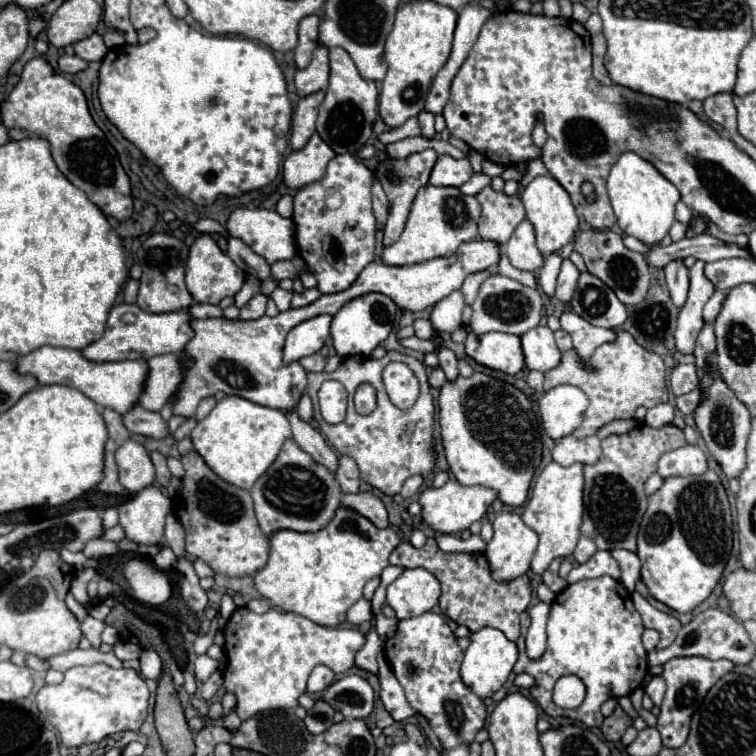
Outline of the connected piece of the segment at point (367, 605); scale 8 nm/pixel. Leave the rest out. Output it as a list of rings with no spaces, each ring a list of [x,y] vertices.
[[[361,598],[359,602],[355,602],[349,610],[347,610],[347,622],[353,626],[359,626],[363,622],[369,622],[371,618],[371,602],[367,602],[365,598]]]

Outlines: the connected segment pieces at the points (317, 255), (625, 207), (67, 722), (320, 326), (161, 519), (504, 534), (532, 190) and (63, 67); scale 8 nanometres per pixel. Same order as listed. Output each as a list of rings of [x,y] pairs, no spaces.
[[[351,154],[335,156],[321,180],[303,186],[295,194],[295,240],[297,252],[317,278],[321,294],[349,288],[359,272],[373,260],[375,216],[371,212],[373,172]]]
[[[623,152],[613,164],[607,178],[607,192],[617,216],[619,228],[637,240],[653,246],[669,232],[675,222],[675,204],[681,200],[679,190],[647,160],[635,152]]]
[[[107,664],[69,668],[61,684],[47,684],[35,694],[39,712],[59,730],[61,744],[67,748],[95,744],[115,732],[139,730],[147,718],[147,702],[149,688],[137,670],[117,670]]]
[[[321,314],[321,316],[315,316],[311,320],[297,324],[285,340],[283,362],[289,364],[303,356],[311,356],[319,352],[325,340],[329,338],[329,324],[331,324],[329,314]]]
[[[147,486],[119,506],[119,524],[125,536],[137,544],[157,544],[163,540],[165,516],[171,500],[157,486]]]
[[[499,512],[497,518],[493,520],[493,538],[491,542],[487,544],[485,548],[485,558],[489,560],[489,566],[491,566],[491,576],[495,580],[501,580],[501,582],[507,582],[507,580],[513,580],[521,574],[525,574],[531,566],[531,558],[535,554],[535,548],[537,548],[537,532],[531,530],[519,514],[515,512]]]
[[[537,176],[533,178],[523,190],[521,190],[521,202],[525,204],[527,210],[527,220],[535,228],[537,236],[537,246],[543,256],[549,256],[555,250],[561,250],[565,244],[569,244],[577,230],[579,230],[579,218],[575,214],[575,208],[571,204],[569,194],[565,188],[553,178],[553,176]]]
[[[61,56],[59,58],[59,70],[61,72],[67,72],[67,74],[77,74],[77,72],[81,72],[81,70],[85,70],[87,68],[87,62],[85,60],[81,60],[79,56]]]

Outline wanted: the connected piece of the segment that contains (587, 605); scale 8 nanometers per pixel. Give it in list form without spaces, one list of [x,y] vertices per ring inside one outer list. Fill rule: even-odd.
[[[611,576],[569,584],[561,594],[557,594],[557,598],[551,604],[545,654],[537,660],[529,660],[525,652],[525,644],[517,644],[519,660],[513,672],[515,674],[527,672],[535,678],[537,684],[531,688],[531,696],[549,716],[553,718],[567,716],[591,728],[601,726],[603,722],[603,716],[599,712],[601,704],[611,696],[627,696],[641,686],[649,670],[647,652],[641,642],[641,634],[645,628],[641,624],[641,616],[633,606],[631,594],[625,590],[625,598],[623,598],[619,590],[625,588],[621,586],[619,580]],[[621,610],[623,610],[623,620],[621,620]],[[563,674],[577,674],[587,686],[587,696],[585,702],[581,704],[581,710],[573,710],[573,712],[563,710],[551,702],[553,684]]]

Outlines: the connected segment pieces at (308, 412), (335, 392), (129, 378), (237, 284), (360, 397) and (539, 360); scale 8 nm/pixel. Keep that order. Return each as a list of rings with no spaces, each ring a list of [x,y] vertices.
[[[303,394],[303,396],[301,396],[301,400],[299,400],[299,404],[297,404],[297,414],[299,414],[303,420],[311,420],[311,418],[313,418],[309,394]]]
[[[327,380],[319,388],[319,406],[321,414],[329,424],[339,424],[345,420],[347,412],[347,392],[341,382]]]
[[[41,346],[31,354],[17,358],[17,372],[31,374],[39,384],[63,384],[77,388],[101,408],[111,408],[119,414],[125,414],[137,402],[137,392],[141,392],[141,380],[145,380],[145,364],[147,362],[143,360],[97,364],[85,360],[79,350]]]
[[[201,234],[193,242],[185,268],[185,284],[195,302],[219,304],[225,296],[235,296],[241,290],[243,282],[245,282],[245,272],[239,266],[235,266],[227,254],[223,254],[223,250],[209,234]]]
[[[361,384],[361,388],[357,388],[357,392],[355,392],[355,408],[361,414],[369,414],[375,408],[375,392],[373,392],[373,388],[369,388],[367,384]]]
[[[541,324],[521,336],[523,354],[525,354],[525,366],[529,370],[547,372],[555,368],[561,362],[561,350],[555,344],[553,332]]]

